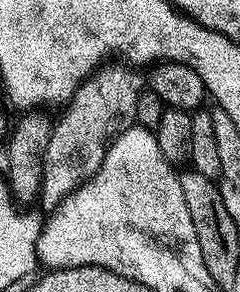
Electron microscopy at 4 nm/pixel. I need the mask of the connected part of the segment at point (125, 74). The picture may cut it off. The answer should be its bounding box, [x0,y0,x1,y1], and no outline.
[40,67,138,210]

